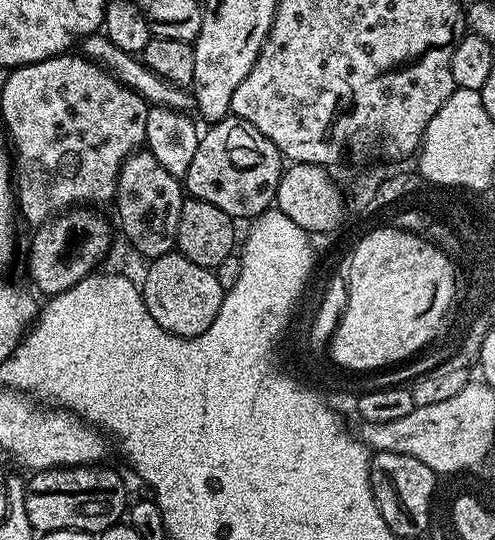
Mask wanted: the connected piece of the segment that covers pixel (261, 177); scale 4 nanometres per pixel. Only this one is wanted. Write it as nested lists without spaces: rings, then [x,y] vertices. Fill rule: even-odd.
[[[231,114],[213,123],[208,130],[208,133],[205,131],[201,135],[190,168],[182,177],[187,195],[210,202],[210,206],[218,206],[218,210],[233,218],[261,216],[273,207],[276,199],[282,171],[280,151],[270,142],[270,138],[250,126],[250,122]]]

